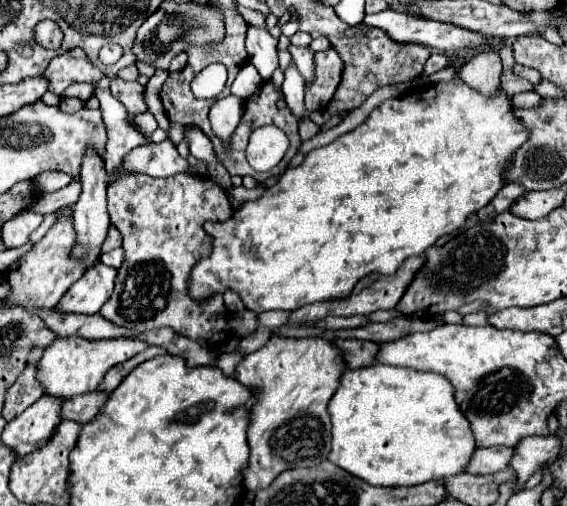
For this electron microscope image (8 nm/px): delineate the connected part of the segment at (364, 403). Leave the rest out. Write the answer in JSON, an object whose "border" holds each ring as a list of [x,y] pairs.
{"border":[[[382,363],[364,369],[346,369],[328,409],[332,419],[332,451],[328,459],[370,485],[420,485],[422,481],[458,475],[462,469],[466,469],[468,461],[478,449],[470,423],[456,403],[450,379],[438,373]]]}

